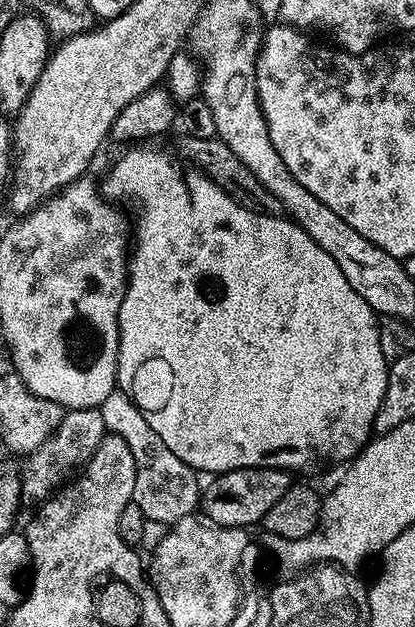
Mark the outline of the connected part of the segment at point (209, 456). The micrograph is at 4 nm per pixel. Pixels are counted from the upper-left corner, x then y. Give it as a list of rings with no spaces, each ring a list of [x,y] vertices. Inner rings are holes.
[[[155,145],[128,146],[124,150],[127,152],[108,169],[103,183],[101,179],[104,199],[140,199],[139,224],[133,227],[127,287],[119,309],[119,360],[115,365],[118,390],[130,396],[153,433],[161,437],[169,450],[198,473],[240,471],[246,467],[296,469],[311,467],[314,463],[343,465],[354,459],[372,438],[375,418],[385,397],[389,366],[381,353],[379,319],[369,301],[345,281],[341,265],[337,265],[337,261],[333,261],[333,257],[329,257],[329,253],[325,253],[325,249],[321,249],[321,245],[317,245],[313,237],[290,218],[265,217],[237,205],[237,201],[230,199],[212,179],[194,169],[183,172],[184,164],[178,158],[170,159],[161,148],[151,146]]]

